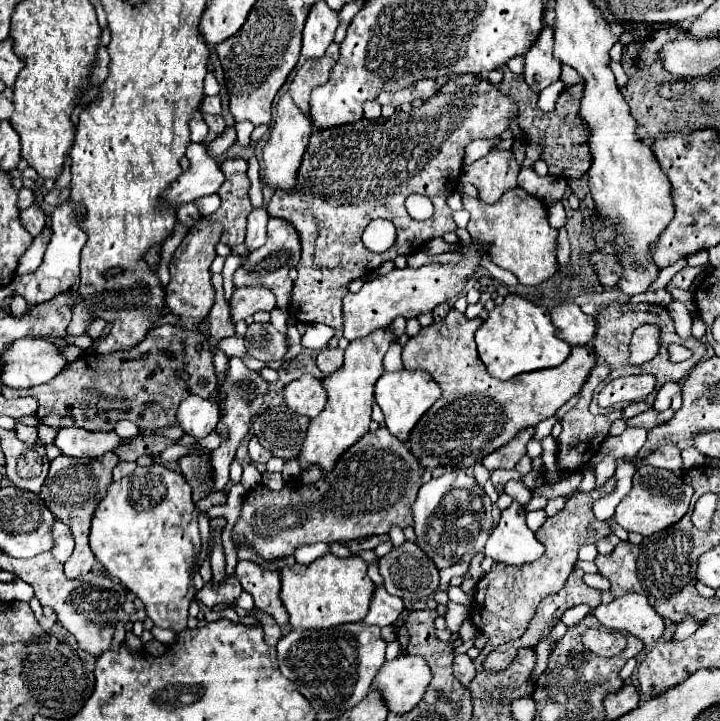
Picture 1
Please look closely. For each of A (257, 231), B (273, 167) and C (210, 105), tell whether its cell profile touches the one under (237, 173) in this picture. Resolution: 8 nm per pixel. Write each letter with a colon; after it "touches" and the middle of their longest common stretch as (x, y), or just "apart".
A: touches (246, 224)
B: apart
C: apart

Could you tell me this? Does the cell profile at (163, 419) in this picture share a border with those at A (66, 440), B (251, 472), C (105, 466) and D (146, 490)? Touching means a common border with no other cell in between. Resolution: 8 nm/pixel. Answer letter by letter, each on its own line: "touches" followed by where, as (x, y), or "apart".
A: touches (86, 429)
B: apart
C: apart
D: apart

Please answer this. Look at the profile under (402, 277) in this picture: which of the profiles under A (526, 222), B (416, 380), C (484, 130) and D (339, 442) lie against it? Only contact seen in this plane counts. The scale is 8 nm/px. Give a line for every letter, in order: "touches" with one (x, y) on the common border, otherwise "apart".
A: touches (483, 241)
B: apart
C: touches (341, 311)
D: touches (370, 333)

